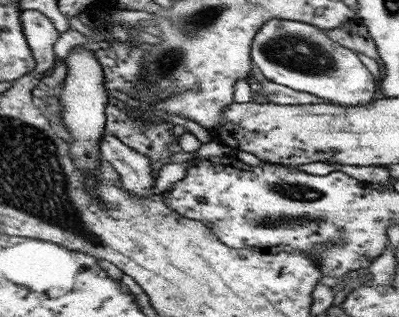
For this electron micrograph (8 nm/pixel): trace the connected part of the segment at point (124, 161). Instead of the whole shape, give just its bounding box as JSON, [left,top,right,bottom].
[98,134,154,197]

